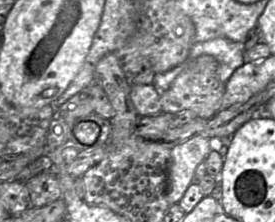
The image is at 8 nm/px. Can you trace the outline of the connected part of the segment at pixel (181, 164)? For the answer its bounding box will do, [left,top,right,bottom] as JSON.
[166,134,211,204]

